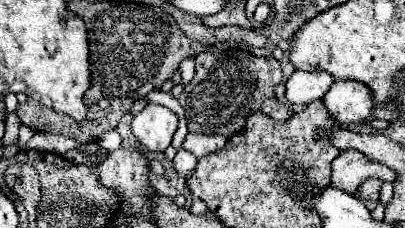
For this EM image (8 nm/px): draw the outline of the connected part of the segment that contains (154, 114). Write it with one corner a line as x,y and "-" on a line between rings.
146,105
132,119
132,133
148,151
164,151
172,143
172,135
176,133
176,129
176,113
162,105

